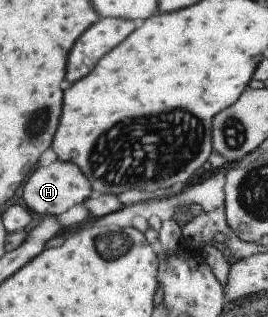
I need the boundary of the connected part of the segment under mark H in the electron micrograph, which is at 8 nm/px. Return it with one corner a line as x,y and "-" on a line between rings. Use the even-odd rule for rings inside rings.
53,157
46,158
32,171
28,181
23,184
22,199
30,211
39,216
54,216
64,213
74,205
82,204
90,197
91,188
80,169
69,162
62,162

